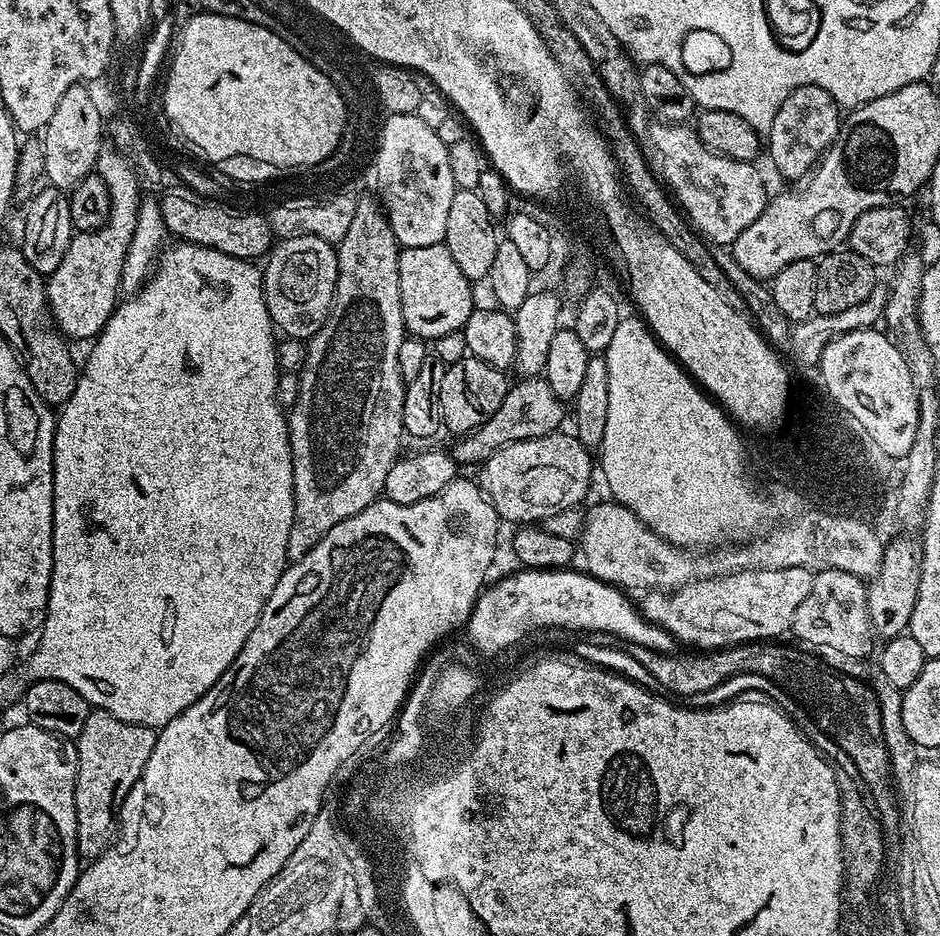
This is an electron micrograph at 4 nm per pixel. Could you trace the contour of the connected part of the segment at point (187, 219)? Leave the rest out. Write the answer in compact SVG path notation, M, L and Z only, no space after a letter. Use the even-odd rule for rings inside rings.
M173 186L168 192L159 197L159 202L165 229L171 235L173 232L177 241L185 244L197 244L203 248L213 248L222 254L230 254L239 260L251 261L255 261L256 256L261 255L260 257L263 257L273 247L274 237L272 227L268 225L267 215L260 215L253 210L235 212L234 209L219 204L221 202L219 199L200 196L187 186Z

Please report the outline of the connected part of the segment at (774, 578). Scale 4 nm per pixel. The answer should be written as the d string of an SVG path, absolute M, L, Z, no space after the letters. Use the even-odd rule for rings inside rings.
M786 568L784 570L742 570L734 574L725 576L715 576L709 580L695 580L686 586L676 588L672 592L662 592L659 590L648 590L643 593L644 601L638 604L638 608L644 611L644 616L652 624L657 624L664 632L669 632L676 640L681 640L684 644L693 644L691 647L696 650L715 650L717 648L731 648L733 646L744 646L749 642L768 642L773 638L780 638L783 632L787 633L794 622L794 614L798 614L798 606L802 606L802 601L806 599L806 594L810 594L813 573L806 568Z

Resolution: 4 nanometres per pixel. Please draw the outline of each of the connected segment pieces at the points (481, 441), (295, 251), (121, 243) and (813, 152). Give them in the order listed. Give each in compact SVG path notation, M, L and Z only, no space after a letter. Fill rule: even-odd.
M520 378L509 387L506 398L502 398L502 406L494 412L486 423L473 432L465 432L459 437L456 445L450 448L457 465L473 464L479 466L486 463L491 456L498 454L506 446L514 442L522 442L530 438L549 436L561 427L565 416L566 404L554 390L550 390L548 381L543 378Z
M291 236L288 240L280 240L267 253L264 262L262 271L266 310L275 331L284 332L280 334L290 340L311 340L328 321L328 313L331 312L332 302L336 298L336 283L340 273L336 248L322 238Z
M115 150L101 151L96 160L95 175L103 176L110 190L110 218L93 232L76 232L66 250L66 258L47 277L48 311L57 328L69 341L88 340L99 336L111 318L122 296L120 279L134 226L138 226L138 210L142 199L142 183L132 165Z
M802 86L789 94L782 106L778 106L778 114L774 114L774 122L766 133L766 156L768 152L773 166L786 179L803 181L836 140L841 123L841 105L829 92L822 90L822 86Z

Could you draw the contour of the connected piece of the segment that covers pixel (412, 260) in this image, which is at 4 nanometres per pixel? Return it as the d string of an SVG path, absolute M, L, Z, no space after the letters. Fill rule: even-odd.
M445 244L405 248L400 253L398 278L402 290L402 318L404 330L409 337L434 342L451 332L463 329L474 307L472 301L473 281L462 274L454 254Z

